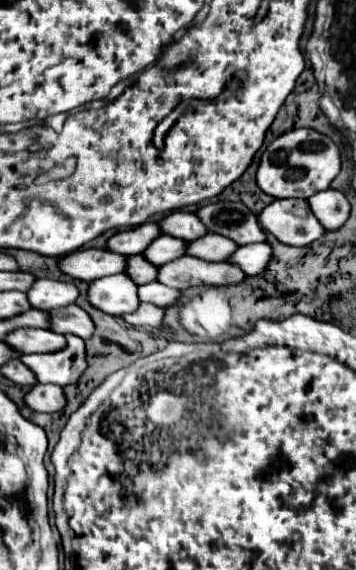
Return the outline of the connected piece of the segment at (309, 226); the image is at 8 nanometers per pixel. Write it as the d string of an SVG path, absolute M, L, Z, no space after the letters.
M274 199L258 217L260 217L262 227L266 231L270 231L280 243L294 245L294 247L310 245L312 241L320 239L326 233L326 229L322 227L322 223L312 213L308 199Z

